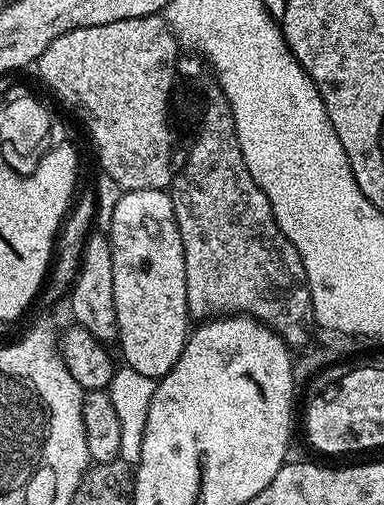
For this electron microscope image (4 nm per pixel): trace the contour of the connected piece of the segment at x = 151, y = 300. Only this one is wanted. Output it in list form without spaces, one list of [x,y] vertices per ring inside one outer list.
[[[156,189],[123,191],[120,201],[116,201],[116,209],[112,209],[108,227],[112,249],[112,293],[116,301],[118,322],[116,343],[122,346],[121,362],[136,369],[136,373],[144,373],[144,377],[157,381],[168,374],[172,365],[176,365],[188,338],[184,245],[180,241],[169,194]]]

